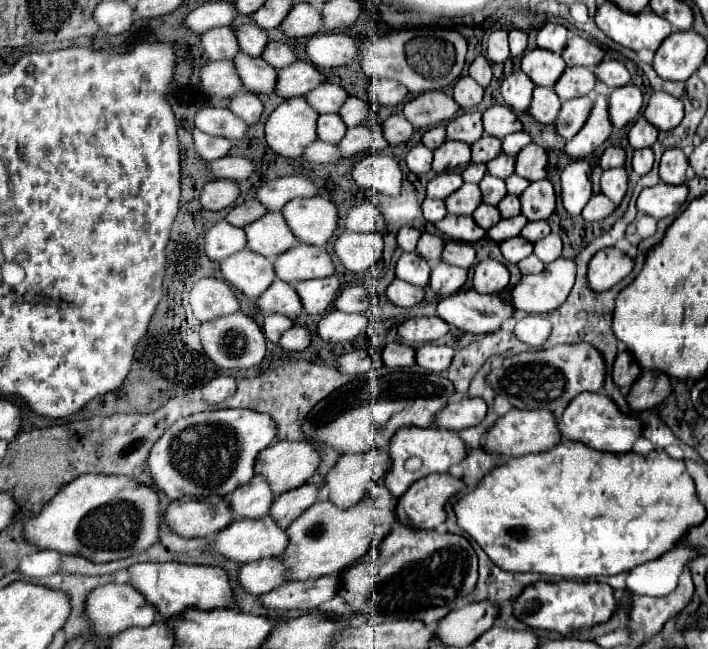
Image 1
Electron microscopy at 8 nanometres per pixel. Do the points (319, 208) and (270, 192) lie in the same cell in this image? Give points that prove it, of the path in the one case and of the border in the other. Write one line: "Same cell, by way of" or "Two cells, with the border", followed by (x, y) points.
Two cells, with the border (282, 211), (283, 207), (293, 199), (311, 198), (315, 197), (315, 195), (318, 194)

